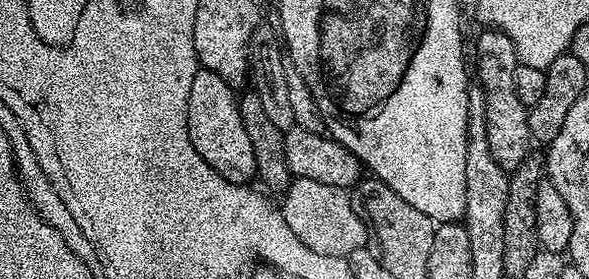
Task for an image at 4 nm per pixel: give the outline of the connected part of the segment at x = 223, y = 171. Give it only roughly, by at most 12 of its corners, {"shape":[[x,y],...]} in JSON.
{"shape":[[200,67],[187,129],[221,178],[246,185],[257,158],[236,89]]}

